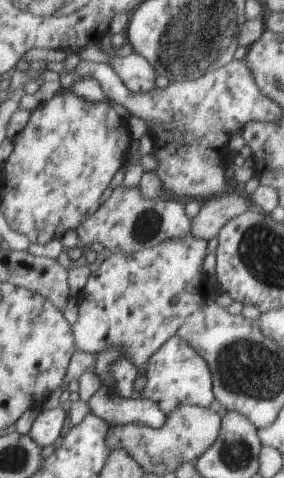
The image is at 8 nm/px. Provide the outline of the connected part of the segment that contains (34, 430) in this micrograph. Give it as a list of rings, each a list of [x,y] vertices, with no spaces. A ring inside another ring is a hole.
[[[61,405],[49,410],[42,410],[27,435],[40,448],[57,444],[69,426],[68,421],[68,413],[62,409]]]

